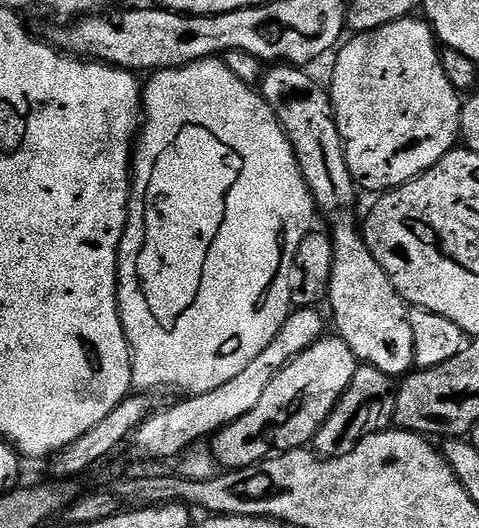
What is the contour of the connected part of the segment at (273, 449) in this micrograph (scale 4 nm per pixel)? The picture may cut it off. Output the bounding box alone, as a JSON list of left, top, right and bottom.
[211,337,359,468]

